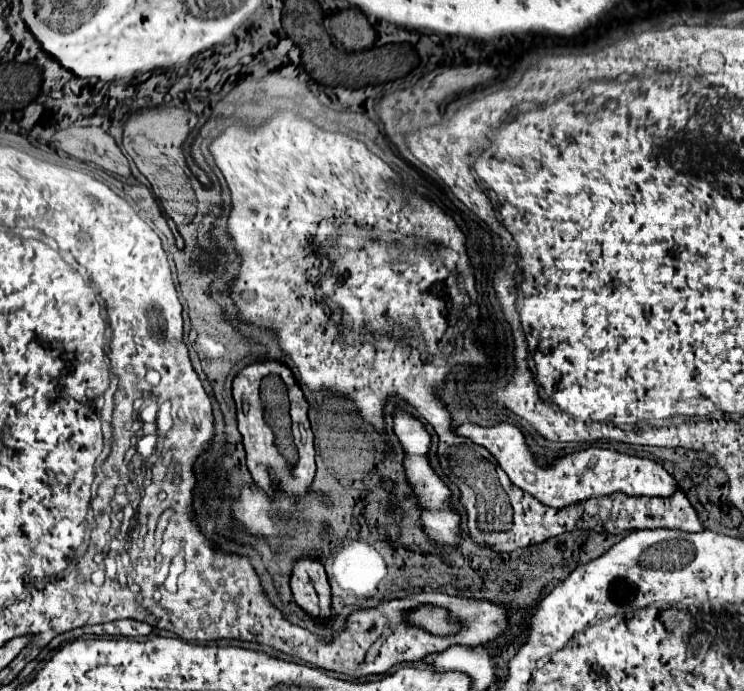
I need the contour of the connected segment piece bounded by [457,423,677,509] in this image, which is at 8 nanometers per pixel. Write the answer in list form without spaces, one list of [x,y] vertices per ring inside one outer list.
[[[463,423],[457,433],[461,437],[473,439],[477,445],[487,447],[503,471],[509,475],[513,485],[519,485],[523,491],[537,497],[549,507],[567,507],[575,501],[589,499],[595,495],[609,495],[613,491],[623,491],[627,495],[647,495],[647,497],[667,497],[675,491],[675,479],[651,459],[641,459],[613,449],[589,447],[565,457],[557,457],[553,463],[539,465],[537,455],[529,449],[523,431],[513,423],[497,423],[493,427],[483,427],[477,423]]]

